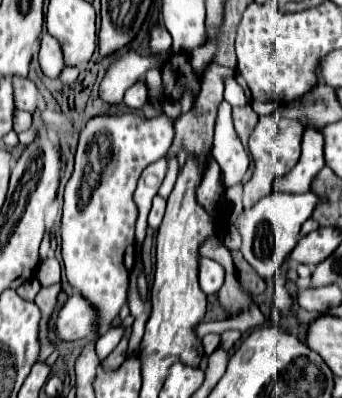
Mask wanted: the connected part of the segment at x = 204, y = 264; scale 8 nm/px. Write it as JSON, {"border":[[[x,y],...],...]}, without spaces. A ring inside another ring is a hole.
{"border":[[[199,259],[199,287],[205,295],[217,293],[223,285],[225,271],[223,267],[213,259]]]}

